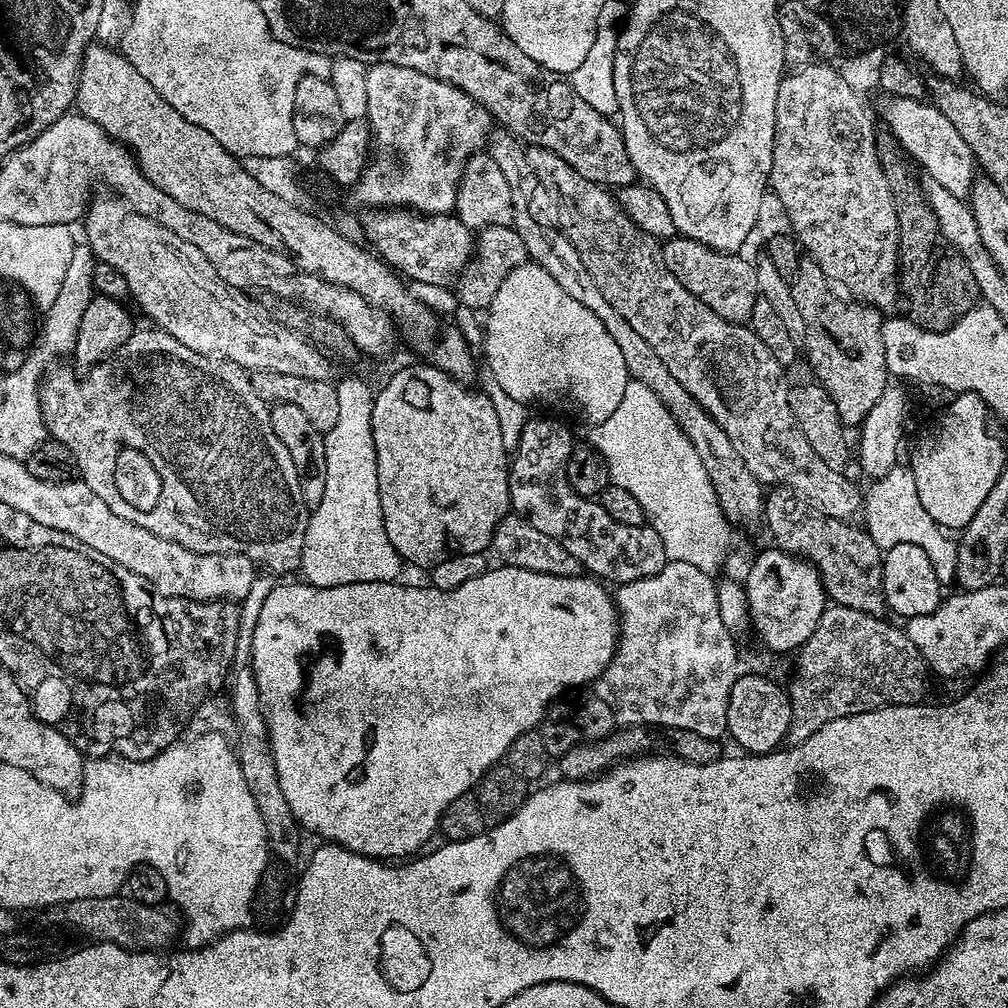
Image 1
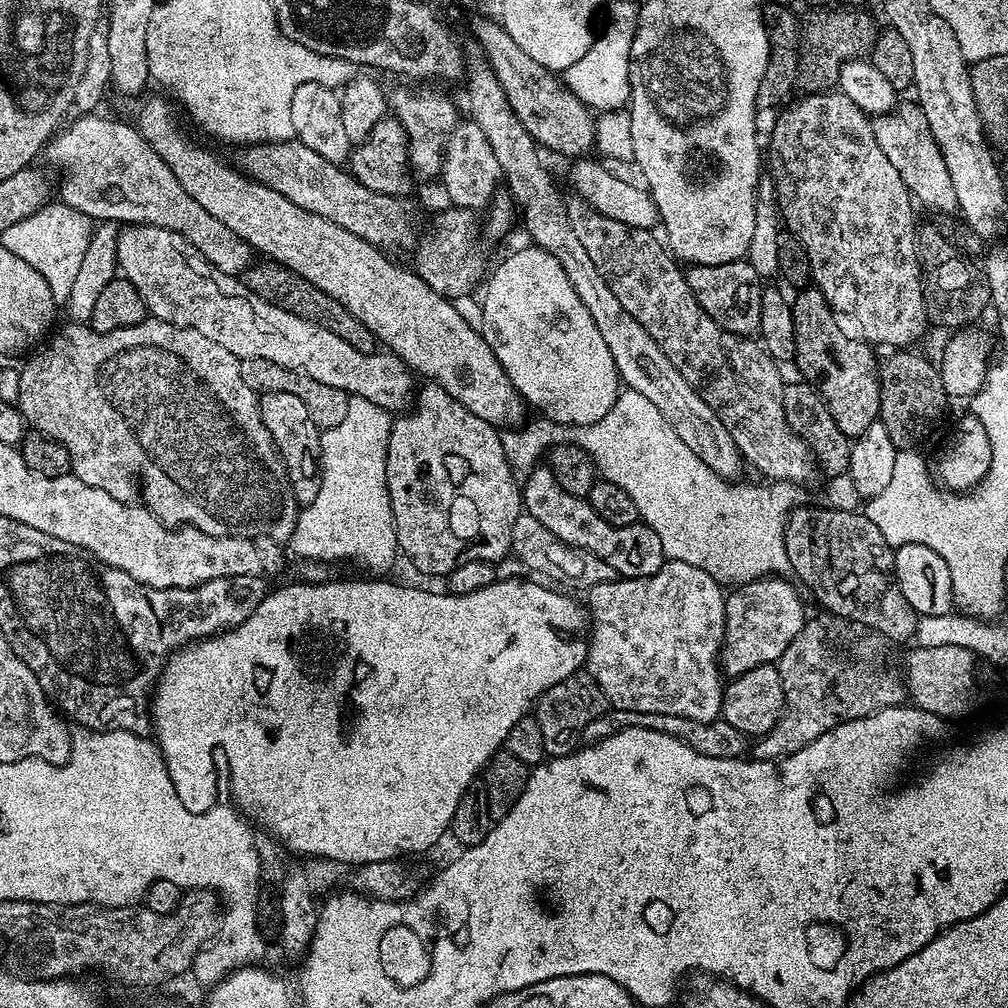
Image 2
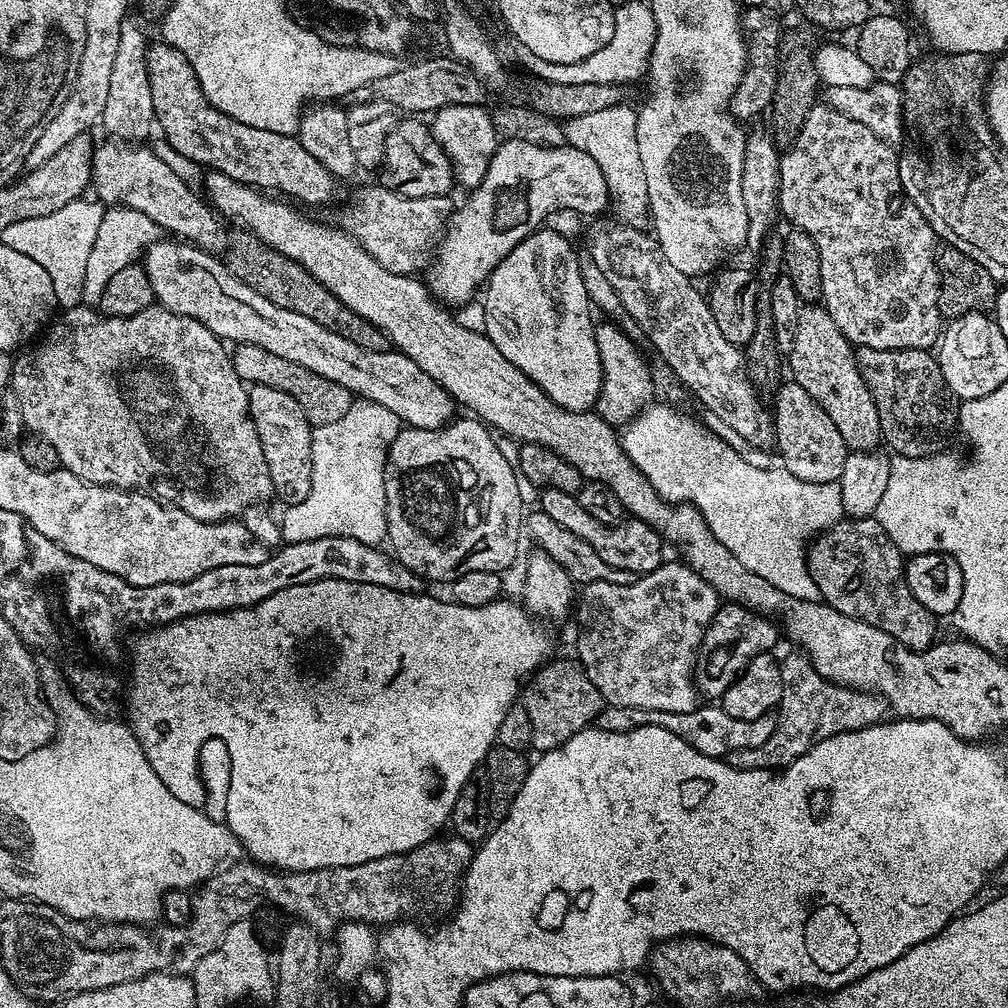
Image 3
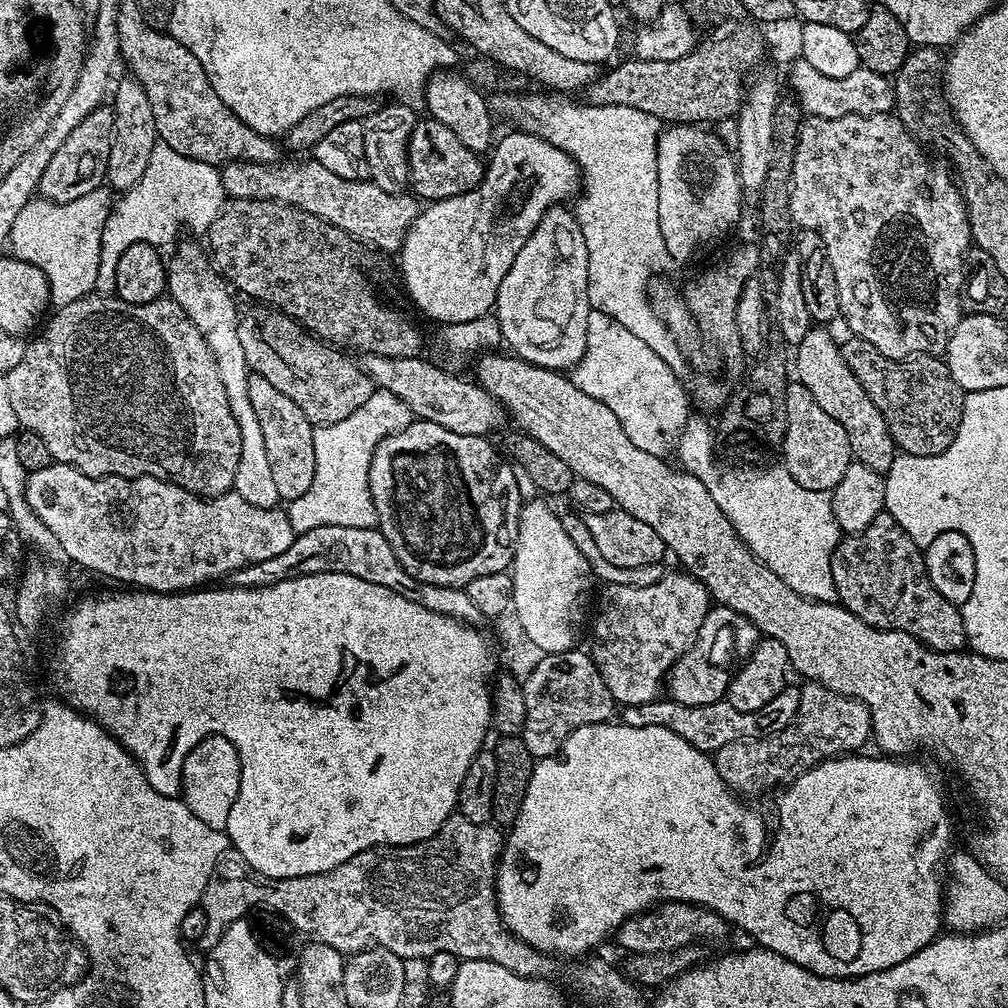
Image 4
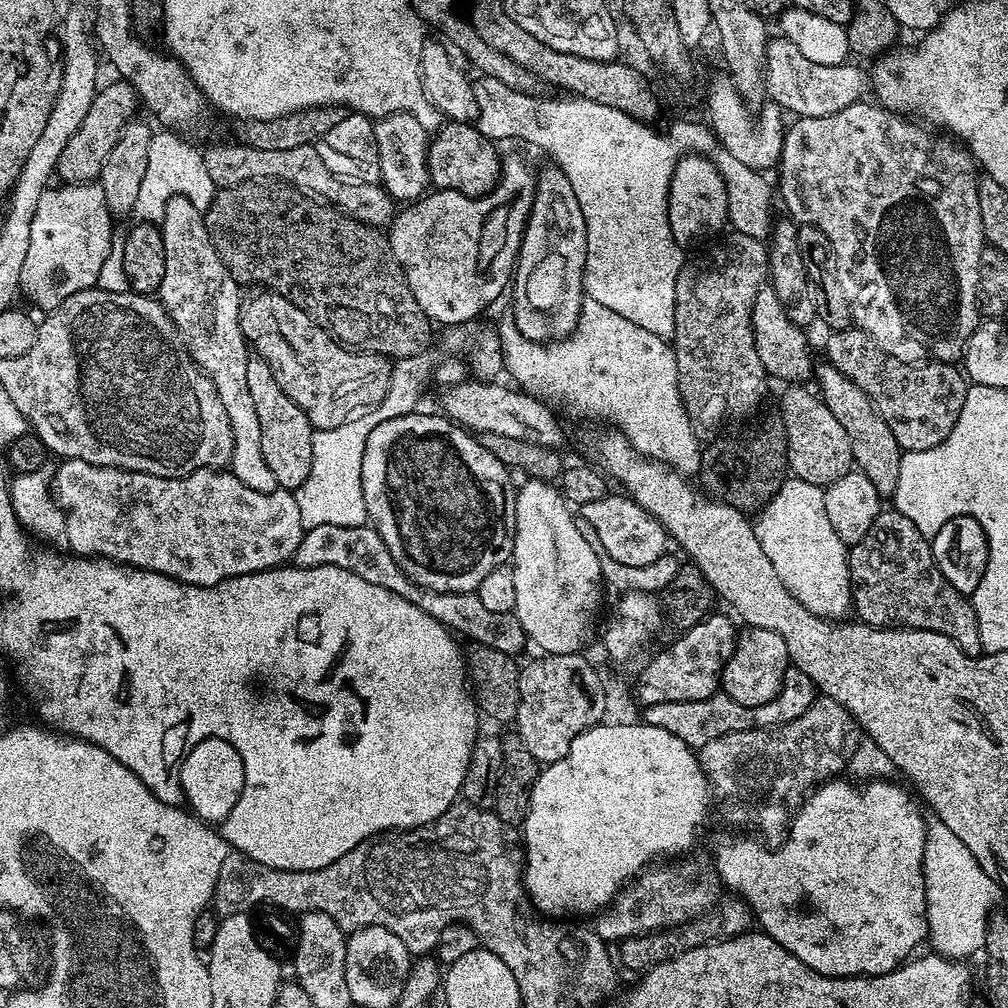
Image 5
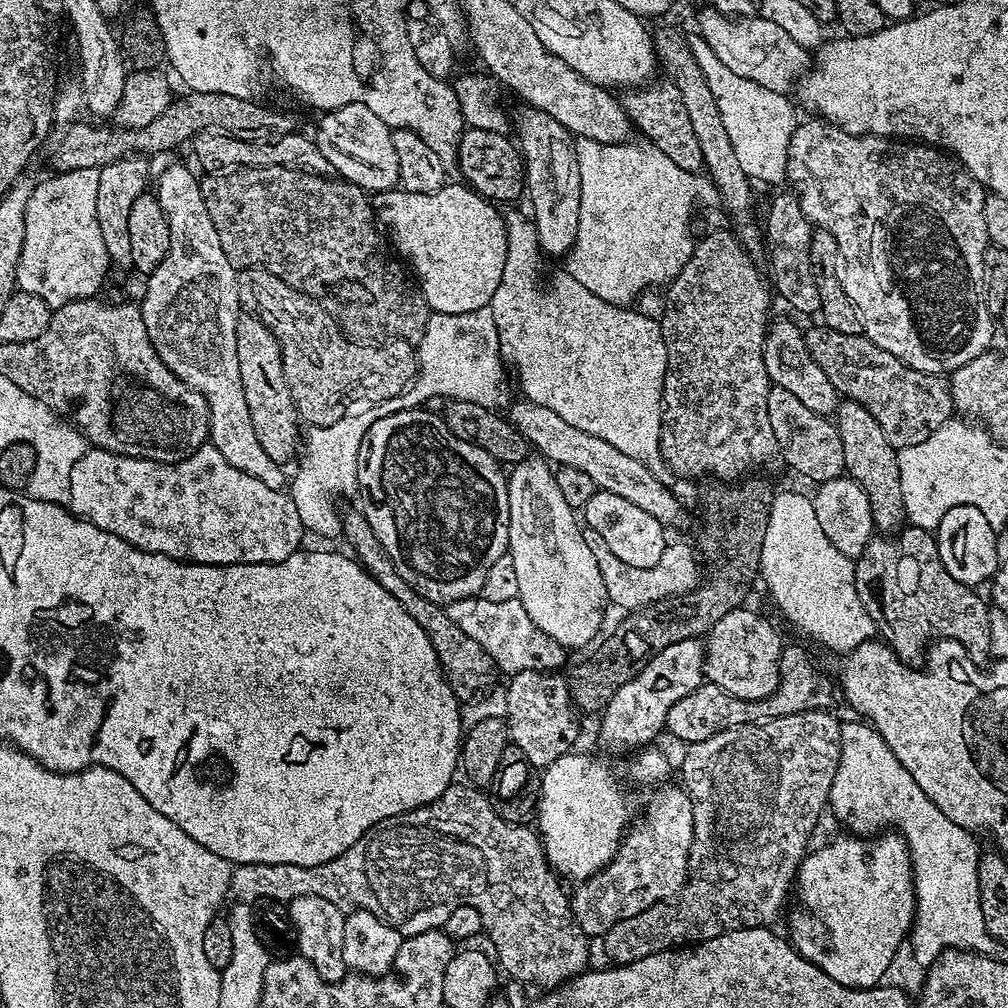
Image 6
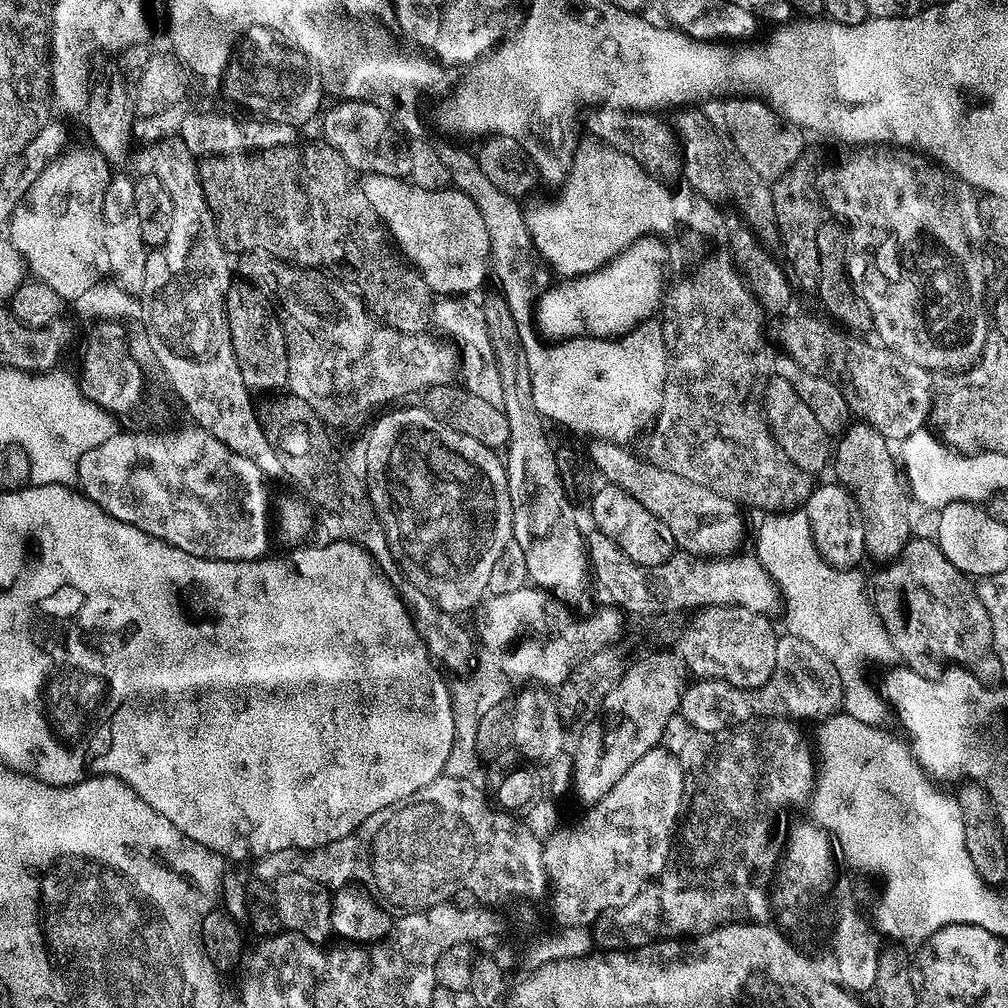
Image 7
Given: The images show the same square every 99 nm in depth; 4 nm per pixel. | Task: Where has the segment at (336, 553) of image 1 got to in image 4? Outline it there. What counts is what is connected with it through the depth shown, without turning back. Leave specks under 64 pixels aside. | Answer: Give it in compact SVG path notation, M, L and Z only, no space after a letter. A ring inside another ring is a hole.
M374 390L354 414L342 418L342 422L333 424L322 424L313 427L314 434L314 486L302 494L302 498L291 501L286 511L290 518L290 526L299 534L306 530L314 530L314 526L358 526L359 528L370 528L376 524L376 511L370 494L370 462L374 450L379 446L381 440L386 436L392 436L398 430L412 424L414 417L410 406L402 402L394 394L383 390Z

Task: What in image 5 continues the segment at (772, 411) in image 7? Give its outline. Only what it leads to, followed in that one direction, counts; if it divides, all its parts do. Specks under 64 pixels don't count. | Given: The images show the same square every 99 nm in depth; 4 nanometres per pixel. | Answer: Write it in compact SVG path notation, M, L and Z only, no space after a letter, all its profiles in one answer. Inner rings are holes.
M788 386L780 396L781 418L788 443L788 467L791 475L798 480L811 484L827 486L842 474L853 471L854 461L850 450L850 438L842 422L830 414L830 406L826 406L815 391L808 386Z

